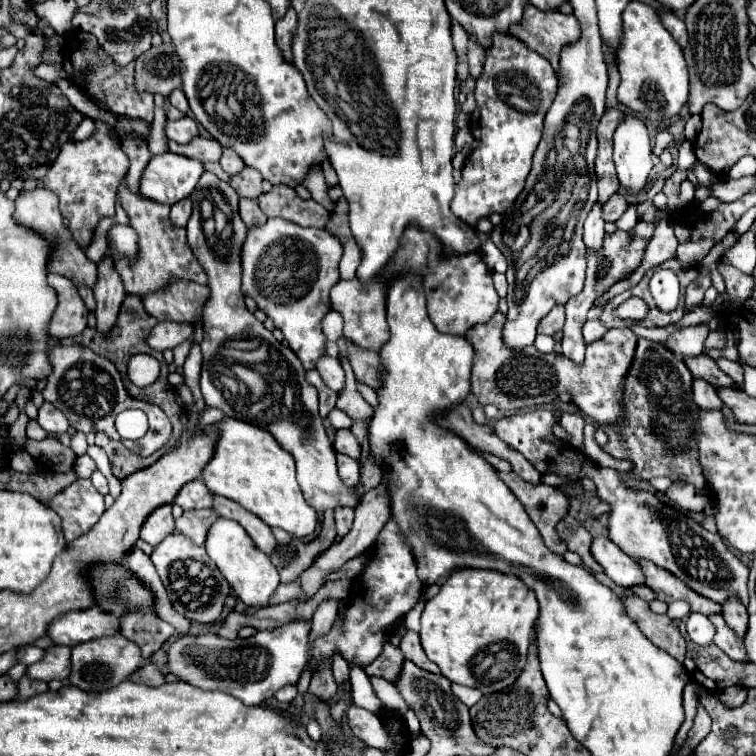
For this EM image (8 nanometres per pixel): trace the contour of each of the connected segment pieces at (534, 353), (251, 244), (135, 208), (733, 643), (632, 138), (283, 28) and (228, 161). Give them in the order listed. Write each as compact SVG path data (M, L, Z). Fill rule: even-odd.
M500 310L484 324L476 324L472 326L472 330L468 330L468 340L472 342L476 356L474 356L474 368L472 368L472 394L478 398L480 404L494 404L498 406L498 410L520 410L520 408L534 408L534 406L542 406L542 404L552 404L554 400L558 400L560 394L570 394L572 402L588 416L592 416L598 424L614 424L622 418L622 410L620 410L620 398L622 398L622 378L630 368L632 356L634 356L634 348L636 348L636 340L638 336L630 330L630 328L620 328L620 330L608 330L600 340L590 342L586 346L586 358L582 364L572 362L570 358L564 358L564 354L542 354L536 350L536 346L524 346L524 350L508 350L508 346L504 346L504 338L502 338L502 330L504 330L504 322L506 322L506 314L502 314Z
M268 218L268 222L260 228L250 228L244 248L242 248L242 292L252 296L260 310L266 312L268 318L274 320L274 326L282 330L286 342L300 358L306 370L316 366L316 360L324 354L326 336L322 334L320 320L330 310L330 288L340 280L338 262L342 258L342 244L332 238L324 228L304 228L284 218Z
M126 178L120 180L118 198L120 198L122 208L130 216L130 226L138 234L138 254L134 258L118 256L118 262L116 262L116 270L122 276L126 292L144 296L148 292L164 288L170 278L188 278L198 284L206 284L206 274L204 274L202 266L196 262L196 258L192 256L192 250L188 248L186 230L174 226L168 218L170 206L146 200L140 194L132 194L128 190L128 186L124 186L124 182L126 182ZM162 262L164 262L164 266L162 266Z
M712 614L710 616L714 626L716 626L716 636L714 636L714 644L724 650L732 660L746 660L744 656L744 644L740 640L740 636L726 624L724 620L724 614Z
M624 114L620 124L616 126L616 132L614 132L614 164L616 164L616 174L618 174L620 184L626 186L630 194L636 194L638 190L642 190L642 186L650 178L650 172L652 172L652 144L650 144L646 124L634 114Z
M290 6L286 16L276 22L276 44L286 62L292 62L292 46L290 44L292 44L292 35L296 31L296 20L298 20L298 16L296 16L294 8Z
M224 148L220 166L222 166L224 172L228 172L228 174L234 176L234 174L240 174L240 170L244 170L244 160L232 148Z

